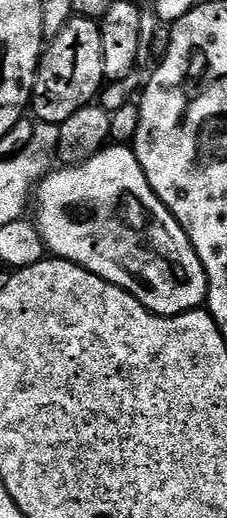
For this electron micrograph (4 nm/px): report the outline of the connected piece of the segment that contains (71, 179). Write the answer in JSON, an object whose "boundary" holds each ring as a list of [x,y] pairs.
{"boundary":[[[107,145],[103,147],[95,156],[89,157],[84,163],[75,166],[60,166],[52,170],[39,180],[33,191],[33,211],[35,216],[33,222],[43,239],[46,250],[52,256],[60,259],[67,259],[71,263],[76,263],[78,267],[85,268],[89,273],[125,289],[132,297],[139,302],[147,311],[153,315],[180,315],[186,311],[194,311],[204,306],[207,298],[207,274],[189,241],[189,237],[181,229],[181,225],[171,215],[171,211],[163,204],[157,196],[155,190],[149,185],[141,165],[137,161],[134,150],[127,145]]]}

